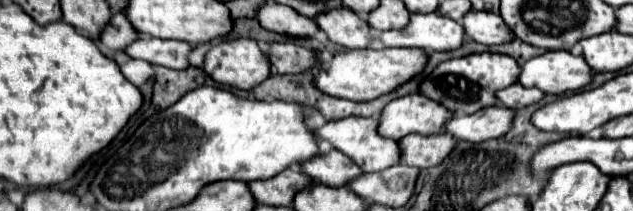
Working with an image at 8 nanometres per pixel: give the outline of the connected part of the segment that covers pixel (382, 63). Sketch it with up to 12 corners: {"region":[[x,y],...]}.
{"region":[[355,49],[319,67],[327,95],[371,101],[423,73],[423,49]]}

